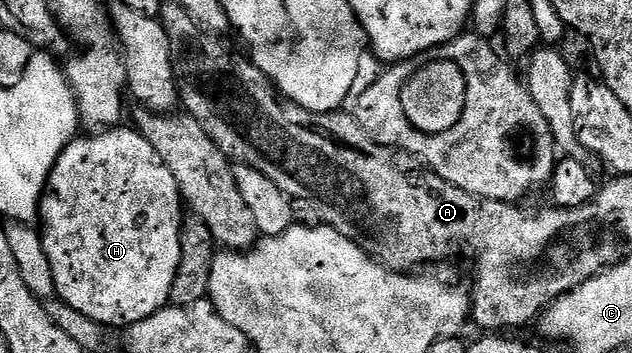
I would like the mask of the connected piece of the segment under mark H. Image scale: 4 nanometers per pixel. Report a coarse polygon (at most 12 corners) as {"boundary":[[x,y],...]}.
{"boundary":[[141,132],[70,139],[41,197],[56,298],[169,303],[183,200]]}

